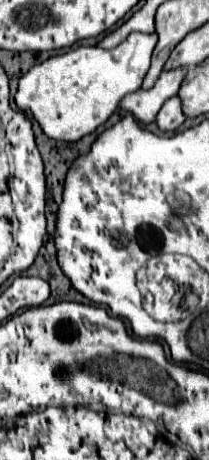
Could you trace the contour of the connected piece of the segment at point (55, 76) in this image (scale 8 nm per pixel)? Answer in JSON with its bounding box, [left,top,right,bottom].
[16,32,156,142]

